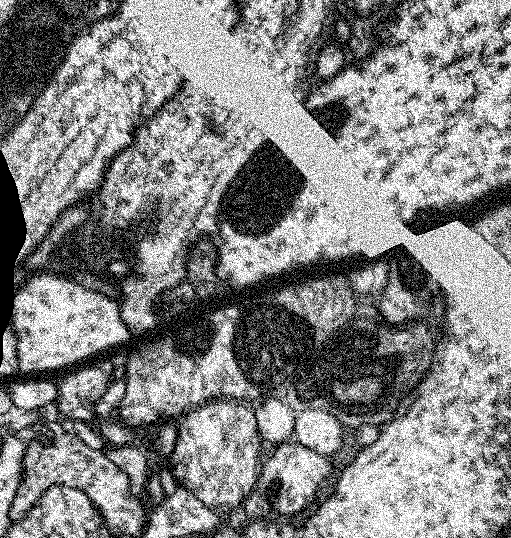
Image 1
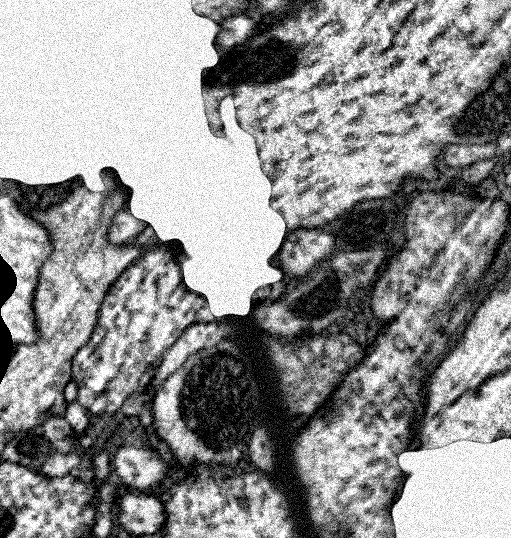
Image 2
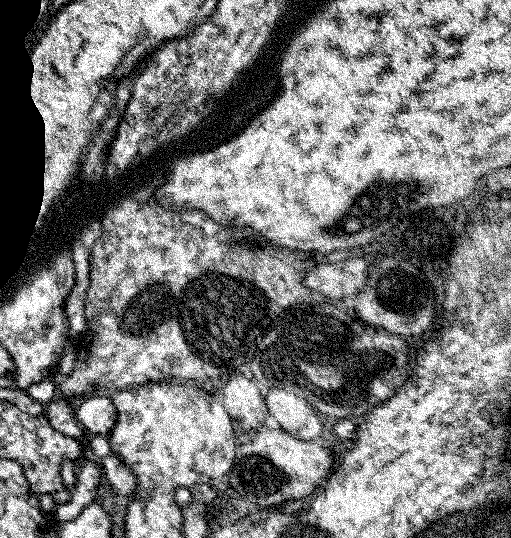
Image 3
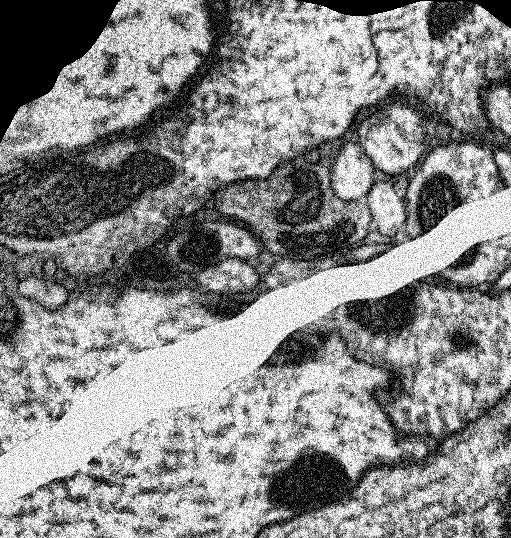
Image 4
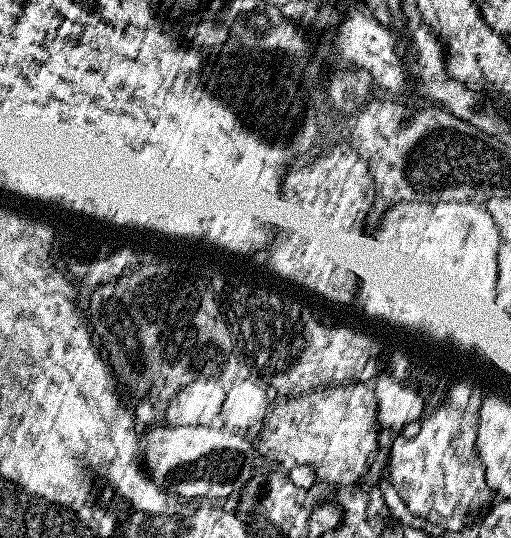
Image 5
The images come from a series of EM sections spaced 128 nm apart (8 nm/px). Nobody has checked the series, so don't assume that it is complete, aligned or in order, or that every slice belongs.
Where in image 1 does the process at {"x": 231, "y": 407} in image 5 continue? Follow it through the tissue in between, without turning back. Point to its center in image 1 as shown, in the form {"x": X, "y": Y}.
{"x": 276, "y": 421}

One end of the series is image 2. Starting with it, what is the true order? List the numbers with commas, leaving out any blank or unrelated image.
2, 4, 1, 3, 5

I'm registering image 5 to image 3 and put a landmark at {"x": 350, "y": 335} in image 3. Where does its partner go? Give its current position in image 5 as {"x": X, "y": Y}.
{"x": 151, "y": 289}

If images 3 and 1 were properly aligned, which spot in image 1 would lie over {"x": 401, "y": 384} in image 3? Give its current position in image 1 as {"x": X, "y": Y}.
{"x": 434, "y": 378}

